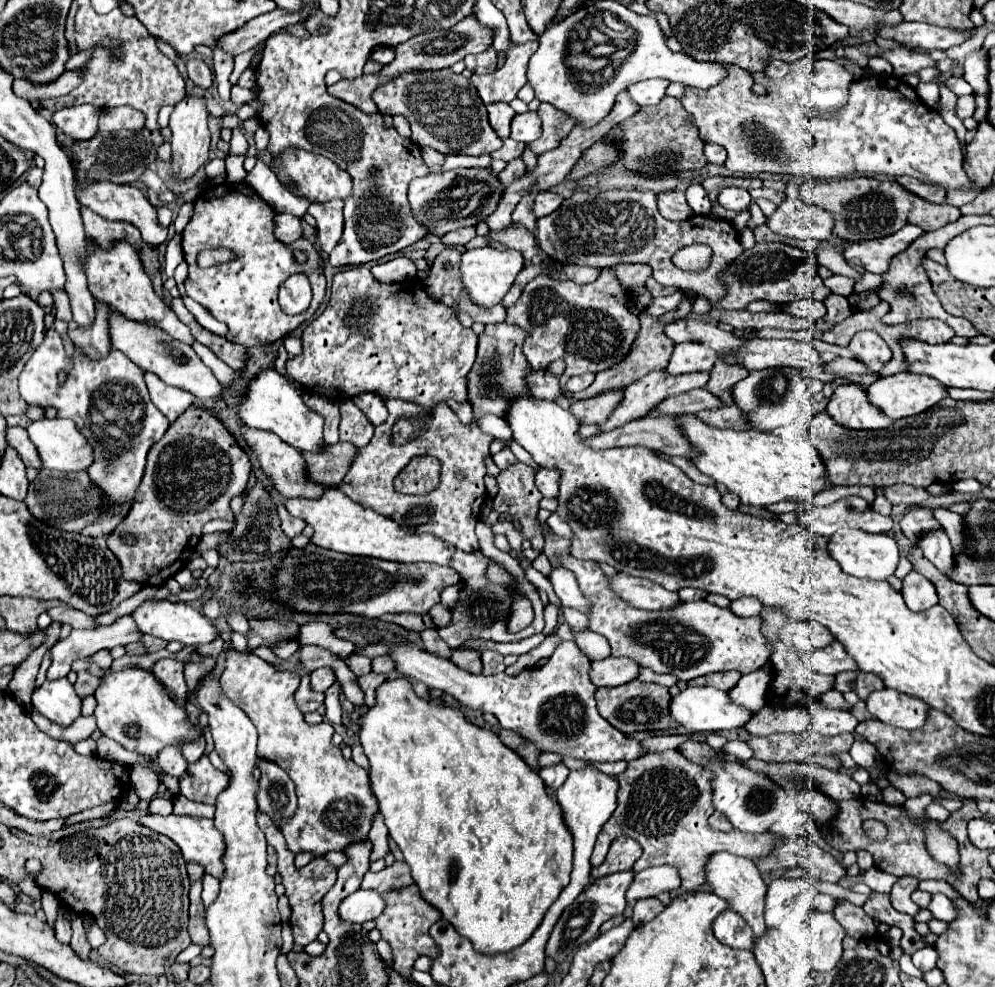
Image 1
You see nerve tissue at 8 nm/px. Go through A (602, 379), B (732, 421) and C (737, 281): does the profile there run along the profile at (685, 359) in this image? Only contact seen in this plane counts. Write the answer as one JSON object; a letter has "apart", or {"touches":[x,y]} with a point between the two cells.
{"A":{"touches":[670,356]},"B":"apart","C":"apart"}

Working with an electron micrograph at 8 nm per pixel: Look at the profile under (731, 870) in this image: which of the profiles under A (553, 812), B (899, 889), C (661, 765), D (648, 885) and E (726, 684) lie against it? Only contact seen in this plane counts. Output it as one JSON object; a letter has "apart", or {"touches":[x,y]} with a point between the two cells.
{"A":"apart","B":"apart","C":{"touches":[730,853]},"D":"apart","E":"apart"}

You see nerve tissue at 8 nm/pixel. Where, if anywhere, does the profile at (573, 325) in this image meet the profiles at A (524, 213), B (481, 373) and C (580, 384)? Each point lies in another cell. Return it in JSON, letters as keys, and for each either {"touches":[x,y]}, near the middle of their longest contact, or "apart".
{"A":"apart","B":{"touches":[523,342]},"C":{"touches":[582,374]}}

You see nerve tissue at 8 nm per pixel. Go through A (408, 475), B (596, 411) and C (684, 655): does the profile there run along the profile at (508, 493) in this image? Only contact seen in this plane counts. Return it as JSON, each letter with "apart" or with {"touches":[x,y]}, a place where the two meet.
{"A":"apart","B":"apart","C":{"touches":[544,542]}}

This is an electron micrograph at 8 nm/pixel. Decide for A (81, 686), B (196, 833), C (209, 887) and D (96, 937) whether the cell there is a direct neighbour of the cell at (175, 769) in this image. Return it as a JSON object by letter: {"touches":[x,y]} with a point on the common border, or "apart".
{"A":"apart","B":"apart","C":"apart","D":"apart"}

